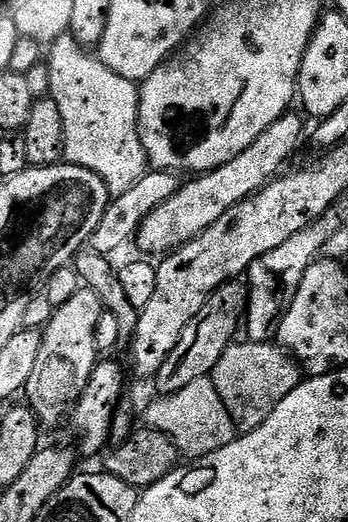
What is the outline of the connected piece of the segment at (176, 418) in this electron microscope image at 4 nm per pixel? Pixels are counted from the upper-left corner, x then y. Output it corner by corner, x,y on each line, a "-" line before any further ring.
212,379
193,381
178,393
162,395
155,400
145,414
146,425
168,437
184,457
200,460
228,444
234,437
232,418
222,405

